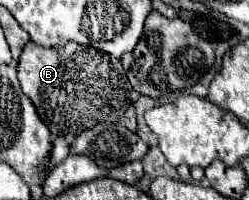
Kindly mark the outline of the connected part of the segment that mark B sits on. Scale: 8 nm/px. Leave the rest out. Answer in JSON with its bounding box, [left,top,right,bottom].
[17,43,131,143]

